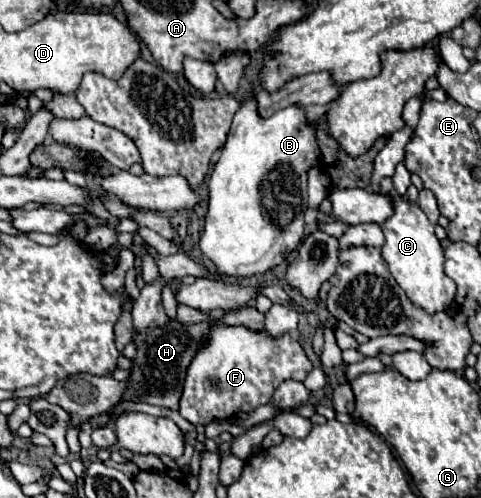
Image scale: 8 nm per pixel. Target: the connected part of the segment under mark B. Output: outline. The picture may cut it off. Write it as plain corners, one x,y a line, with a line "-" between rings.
249,96
241,102
233,118
221,160
215,164
209,178
209,212
205,232
199,242
201,250
217,264
223,274
237,278
263,274
285,262
287,256
299,246
305,234
303,212
307,210
307,170
317,164
319,156
321,150
315,138
315,128
301,104
291,104
265,118
257,110
255,96

